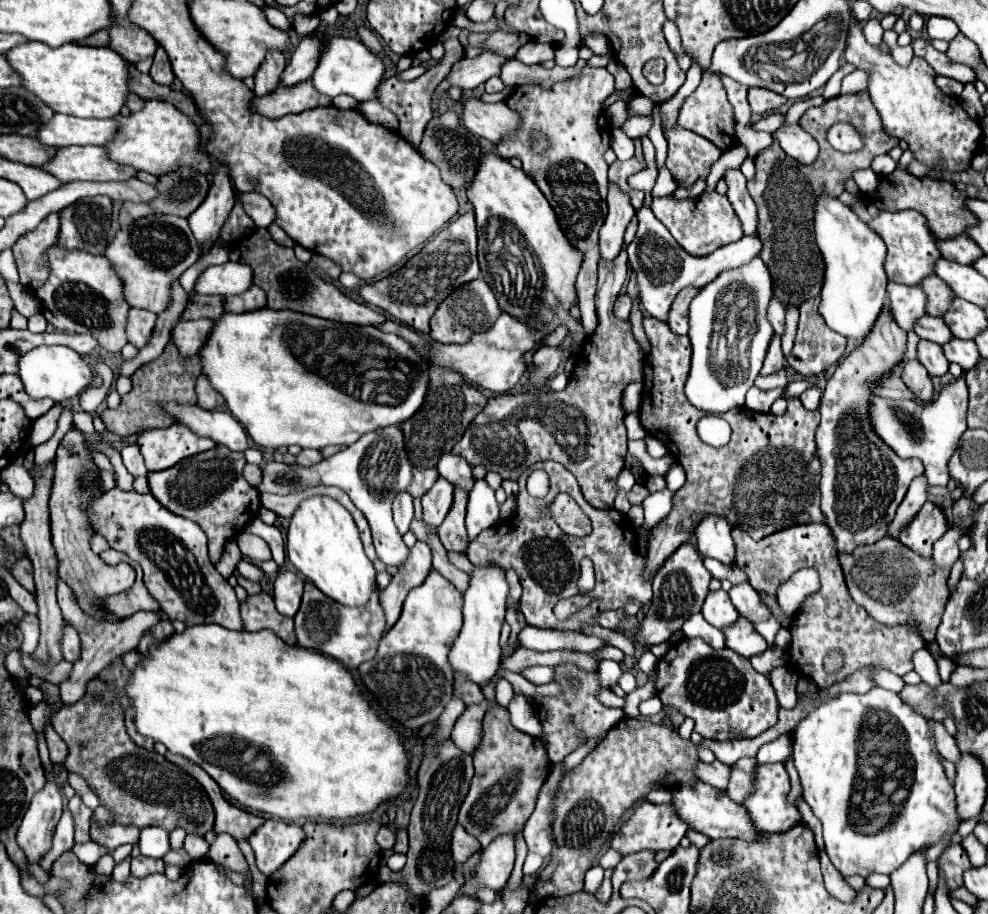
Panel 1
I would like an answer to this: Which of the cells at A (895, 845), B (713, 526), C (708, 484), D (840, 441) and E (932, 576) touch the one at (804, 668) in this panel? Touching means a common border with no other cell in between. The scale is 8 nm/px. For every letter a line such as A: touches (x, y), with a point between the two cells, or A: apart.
A: touches (816, 683)
B: touches (734, 545)
C: touches (776, 531)
D: touches (832, 536)
E: touches (858, 603)

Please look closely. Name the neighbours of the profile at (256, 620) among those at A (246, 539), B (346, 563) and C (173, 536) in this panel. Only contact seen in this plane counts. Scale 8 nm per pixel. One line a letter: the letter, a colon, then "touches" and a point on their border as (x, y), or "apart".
A: apart
B: apart
C: touches (240, 616)

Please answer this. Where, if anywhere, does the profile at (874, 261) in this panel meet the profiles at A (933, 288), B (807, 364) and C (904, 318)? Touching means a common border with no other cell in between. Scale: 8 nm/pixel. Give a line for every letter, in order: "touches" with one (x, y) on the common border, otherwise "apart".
A: apart
B: touches (828, 325)
C: touches (886, 290)

